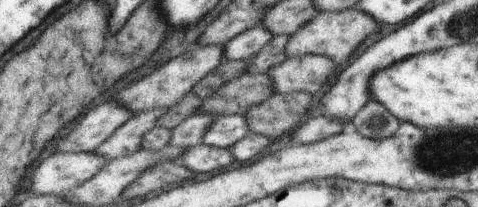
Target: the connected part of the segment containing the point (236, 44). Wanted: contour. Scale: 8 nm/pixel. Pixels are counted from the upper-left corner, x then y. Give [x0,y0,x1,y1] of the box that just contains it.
[224,23,272,61]

